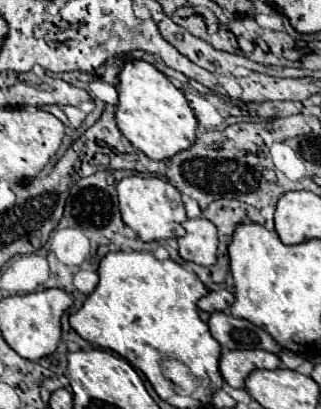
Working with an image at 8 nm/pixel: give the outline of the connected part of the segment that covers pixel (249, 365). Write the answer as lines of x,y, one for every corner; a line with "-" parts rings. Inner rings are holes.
235,349
225,351
219,361
221,375
225,383
231,387
245,387
245,377
253,369
277,369
281,359
275,353
263,351
263,349

